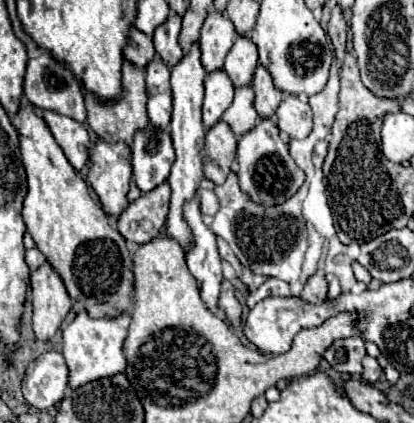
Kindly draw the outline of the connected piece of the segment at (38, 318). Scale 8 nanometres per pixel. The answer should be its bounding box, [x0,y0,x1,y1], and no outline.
[30,263,72,341]

